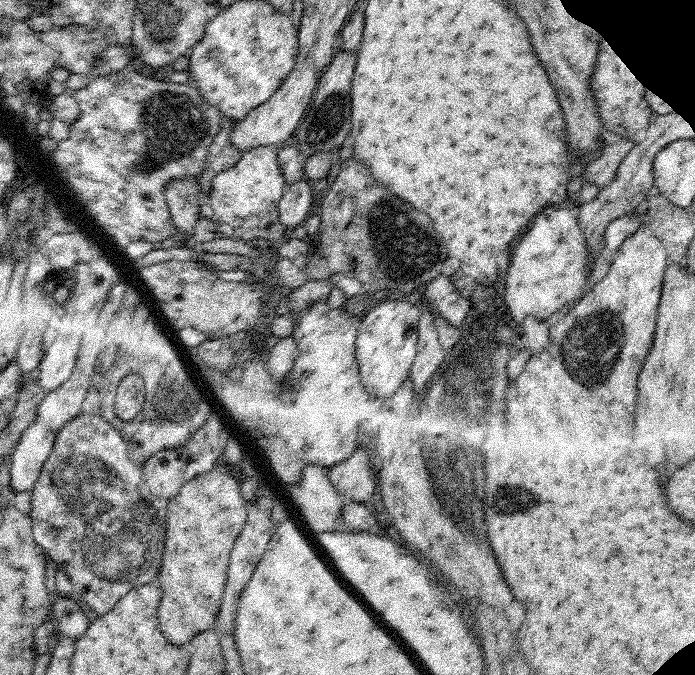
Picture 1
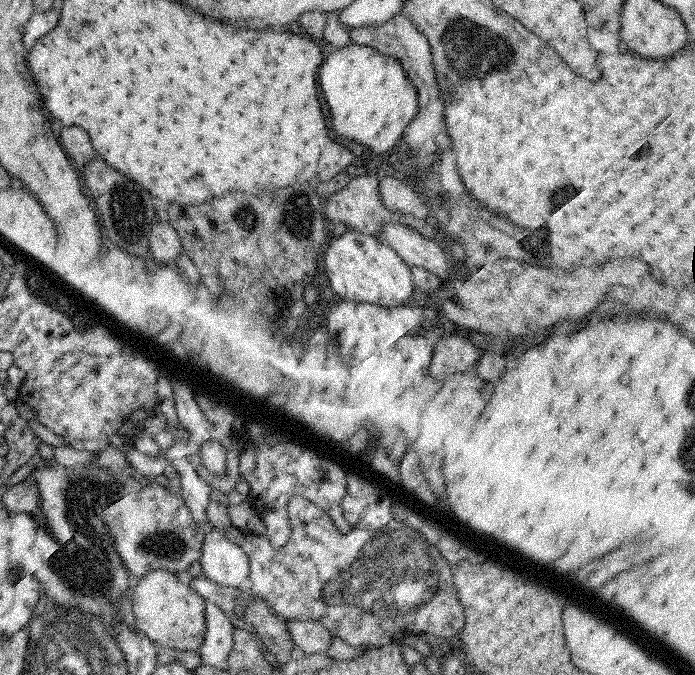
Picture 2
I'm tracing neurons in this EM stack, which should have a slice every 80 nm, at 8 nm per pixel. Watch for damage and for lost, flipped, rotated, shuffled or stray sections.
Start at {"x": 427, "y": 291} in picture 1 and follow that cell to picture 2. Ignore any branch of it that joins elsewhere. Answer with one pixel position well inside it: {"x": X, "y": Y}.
{"x": 356, "y": 203}

